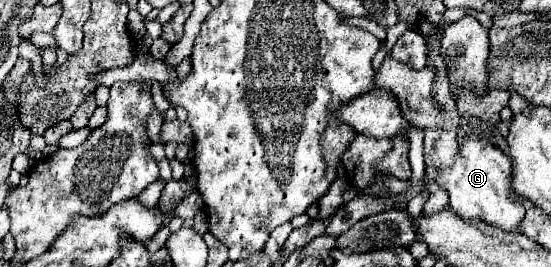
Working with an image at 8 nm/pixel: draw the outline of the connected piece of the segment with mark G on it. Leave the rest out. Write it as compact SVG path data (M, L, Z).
M463 138L455 164L449 172L439 174L439 186L447 190L451 208L461 218L477 218L503 232L519 232L519 224L525 218L525 208L519 204L519 194L513 188L511 158L485 138Z

